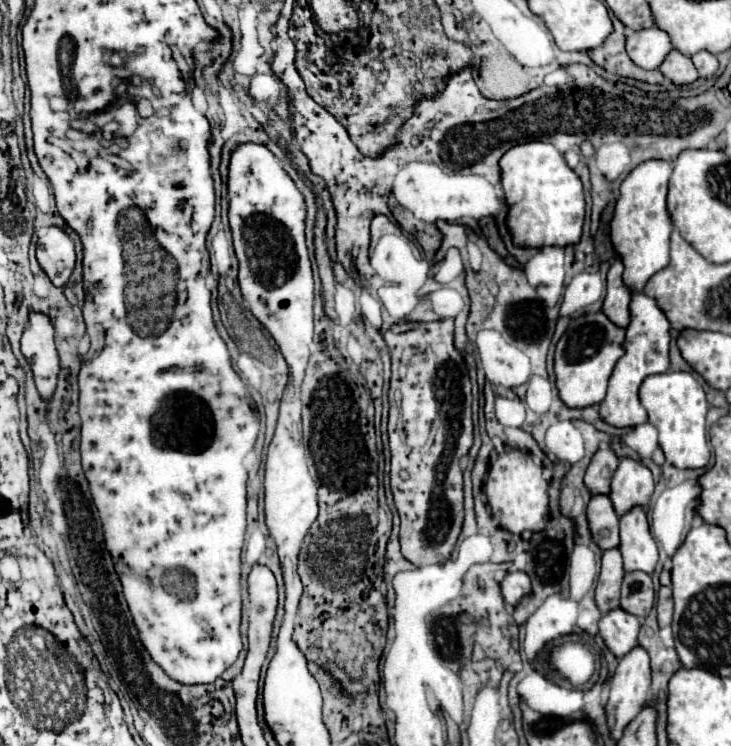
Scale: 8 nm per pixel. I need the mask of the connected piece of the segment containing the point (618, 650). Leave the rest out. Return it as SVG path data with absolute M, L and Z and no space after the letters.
M620 608L600 618L600 636L618 660L636 646L638 630L640 620L636 616L630 616L628 612L622 612Z

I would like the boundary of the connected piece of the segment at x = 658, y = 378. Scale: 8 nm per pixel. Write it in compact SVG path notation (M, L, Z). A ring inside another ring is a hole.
M668 370L664 374L648 376L640 388L640 402L648 412L648 422L658 430L658 442L666 454L668 464L672 464L676 468L704 468L708 464L708 460L710 460L710 448L706 444L708 402L706 402L706 394L704 394L700 382L692 374Z

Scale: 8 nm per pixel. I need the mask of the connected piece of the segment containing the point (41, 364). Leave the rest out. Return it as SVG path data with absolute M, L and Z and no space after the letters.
M36 312L30 314L28 328L22 334L22 354L32 368L42 400L50 400L56 390L60 364L54 346L54 328L48 316Z

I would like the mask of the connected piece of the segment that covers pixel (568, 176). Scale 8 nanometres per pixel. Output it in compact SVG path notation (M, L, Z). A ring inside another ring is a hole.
M526 142L510 148L500 158L500 184L506 196L506 226L514 246L574 246L580 240L584 224L584 190L562 154L548 142Z

